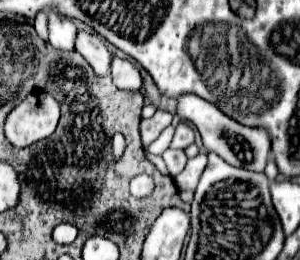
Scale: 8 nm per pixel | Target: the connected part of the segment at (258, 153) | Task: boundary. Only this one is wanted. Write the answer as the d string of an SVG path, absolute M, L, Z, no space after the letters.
M181 95L177 97L177 117L181 121L191 121L203 139L205 149L211 153L217 153L223 161L227 161L233 167L243 167L249 171L263 171L269 159L271 143L269 135L265 129L251 129L251 127L241 127L241 123L235 123L231 117L227 117L223 111L219 111L213 103L197 97L197 95Z

